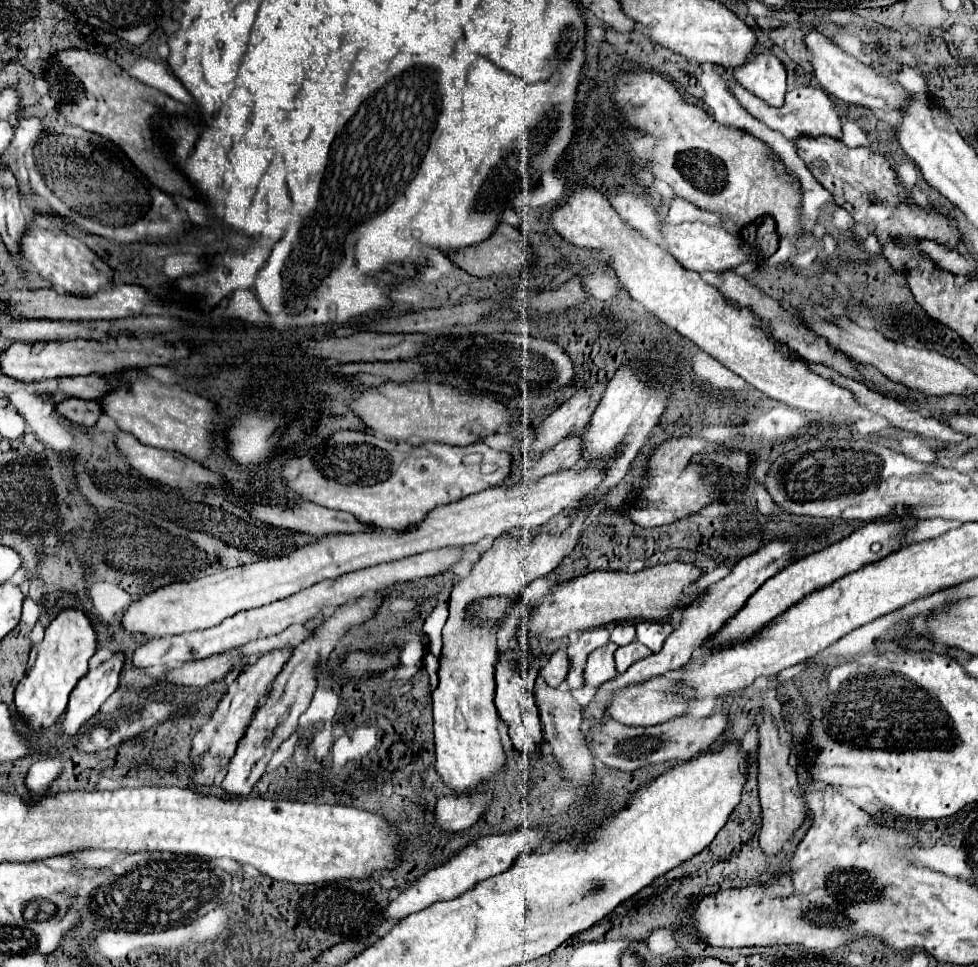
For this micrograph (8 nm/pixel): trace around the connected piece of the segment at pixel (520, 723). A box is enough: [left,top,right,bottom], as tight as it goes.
[494,649,542,755]

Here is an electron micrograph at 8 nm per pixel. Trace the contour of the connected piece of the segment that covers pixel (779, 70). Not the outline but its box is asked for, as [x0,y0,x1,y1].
[734,55,786,107]

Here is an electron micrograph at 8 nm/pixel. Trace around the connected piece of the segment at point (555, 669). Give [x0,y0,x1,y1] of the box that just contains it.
[540,649,570,687]

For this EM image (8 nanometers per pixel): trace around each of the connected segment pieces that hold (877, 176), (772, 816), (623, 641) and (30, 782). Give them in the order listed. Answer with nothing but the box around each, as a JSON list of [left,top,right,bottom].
[[794,137,960,267],[758,715,806,855],[610,623,636,647],[26,753,64,795]]

